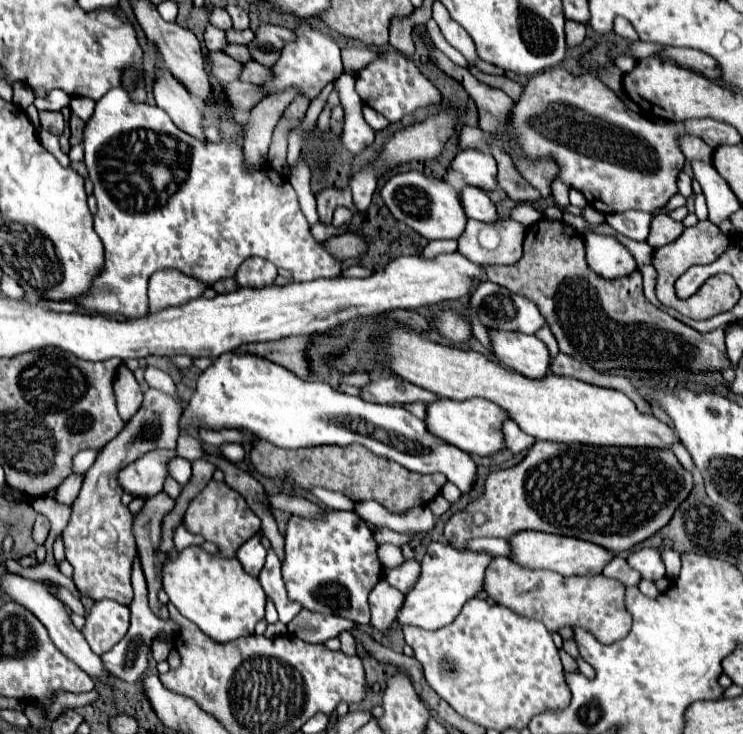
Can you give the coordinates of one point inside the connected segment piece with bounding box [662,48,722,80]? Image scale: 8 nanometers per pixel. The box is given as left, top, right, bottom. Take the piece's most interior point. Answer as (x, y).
(700, 62)

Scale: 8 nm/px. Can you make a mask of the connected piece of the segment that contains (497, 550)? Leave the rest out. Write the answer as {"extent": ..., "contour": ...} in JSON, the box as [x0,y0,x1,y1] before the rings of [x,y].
{"extent":[467,538,510,557],"contour":[[[477,538],[467,542],[467,549],[472,551],[486,551],[497,556],[510,557],[510,545],[501,538]]]}

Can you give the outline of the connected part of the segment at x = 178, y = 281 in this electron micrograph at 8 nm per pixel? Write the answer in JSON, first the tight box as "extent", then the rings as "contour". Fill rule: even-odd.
{"extent":[148,268,208,312],"contour":[[[174,268],[158,270],[150,276],[148,284],[148,300],[150,300],[150,312],[156,312],[166,306],[180,306],[188,300],[200,298],[208,284],[200,284],[200,280],[182,274]]]}

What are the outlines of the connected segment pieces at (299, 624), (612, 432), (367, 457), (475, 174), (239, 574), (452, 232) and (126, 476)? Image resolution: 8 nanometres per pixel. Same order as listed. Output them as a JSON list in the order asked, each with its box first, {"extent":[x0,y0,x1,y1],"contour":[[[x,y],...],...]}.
[{"extent":[290,610,352,644],"contour":[[[300,610],[290,622],[290,634],[298,636],[308,644],[318,644],[338,636],[342,630],[350,630],[352,626],[352,620],[344,620],[340,616],[324,616],[318,612],[314,614],[308,610]]]},{"extent":[390,332,678,448],"contour":[[[390,332],[390,368],[400,378],[434,392],[440,398],[470,400],[484,398],[502,406],[510,418],[530,436],[550,442],[580,442],[592,446],[618,446],[618,448],[668,448],[678,442],[674,430],[652,414],[644,414],[620,390],[600,388],[576,378],[548,374],[546,378],[532,380],[516,370],[504,368],[488,356],[474,350],[456,350],[430,342],[414,332]]]},{"extent":[250,436,446,512],"contour":[[[254,436],[252,448],[250,448],[250,460],[262,476],[288,478],[304,492],[310,492],[314,486],[320,486],[332,492],[342,492],[354,502],[376,500],[378,504],[382,504],[392,512],[404,512],[412,506],[426,506],[434,496],[440,494],[446,482],[440,474],[424,476],[424,474],[408,472],[406,468],[400,468],[400,464],[392,460],[374,456],[360,444],[286,450],[286,448],[276,448],[274,444],[268,444],[266,440],[260,440]]]},{"extent":[452,150,498,192],"contour":[[[462,150],[456,154],[452,160],[452,168],[458,170],[466,184],[482,188],[486,192],[498,188],[498,170],[496,170],[496,160],[492,154],[476,152],[476,150]]]},{"extent":[162,546,266,644],"contour":[[[188,546],[164,562],[162,582],[178,612],[218,644],[254,634],[254,626],[266,612],[266,594],[258,578],[250,576],[236,556],[226,558],[208,554],[200,546]]]},{"extent":[380,170,468,240],"contour":[[[412,170],[392,176],[380,190],[380,196],[396,220],[408,224],[412,230],[416,230],[428,240],[436,240],[436,238],[456,240],[460,234],[464,234],[468,218],[460,194],[444,180],[432,180],[422,172]]]},{"extent":[118,450,174,498],"contour":[[[152,450],[128,464],[118,472],[118,484],[126,494],[134,498],[150,498],[162,490],[164,478],[168,476],[166,462],[174,456],[174,450]]]}]

